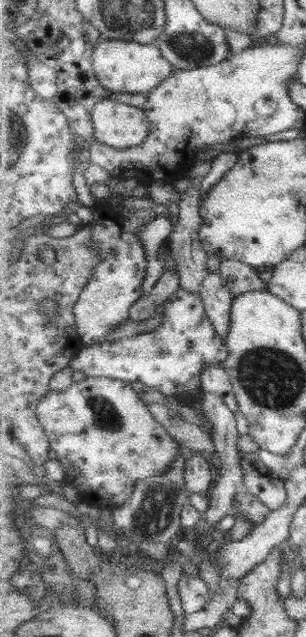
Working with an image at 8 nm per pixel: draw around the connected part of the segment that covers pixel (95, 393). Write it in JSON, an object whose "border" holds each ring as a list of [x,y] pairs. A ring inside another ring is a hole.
{"border":[[[86,376],[83,380],[75,382],[64,390],[49,391],[37,406],[37,415],[39,421],[43,424],[43,429],[51,441],[51,451],[57,455],[57,460],[64,466],[66,470],[66,478],[63,480],[66,484],[71,484],[81,492],[81,499],[86,504],[96,507],[97,509],[106,509],[113,512],[117,507],[122,507],[129,499],[130,495],[135,492],[135,486],[144,478],[152,478],[152,476],[162,476],[168,474],[168,470],[172,468],[172,464],[176,462],[176,457],[180,456],[181,445],[170,436],[166,428],[155,419],[155,416],[147,407],[148,404],[140,398],[138,392],[135,392],[130,382],[124,380],[116,380],[106,376]]]}

